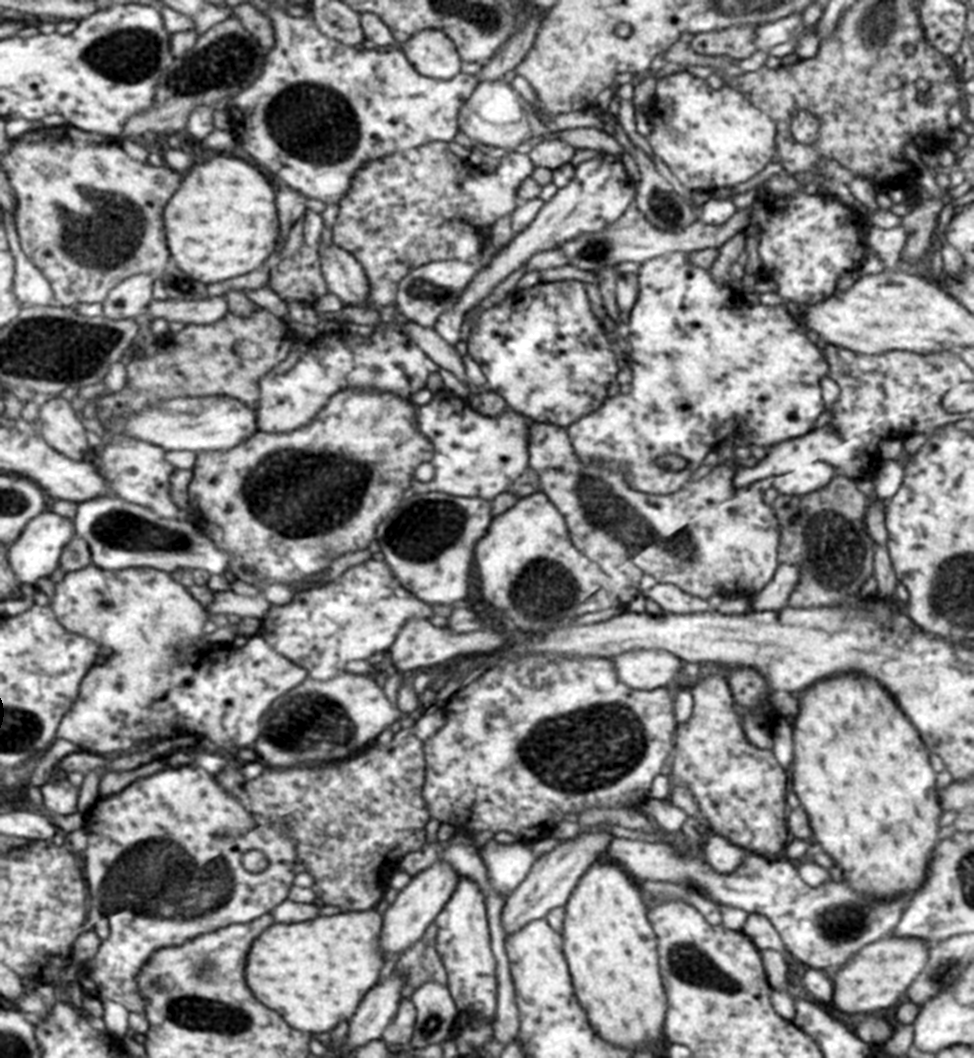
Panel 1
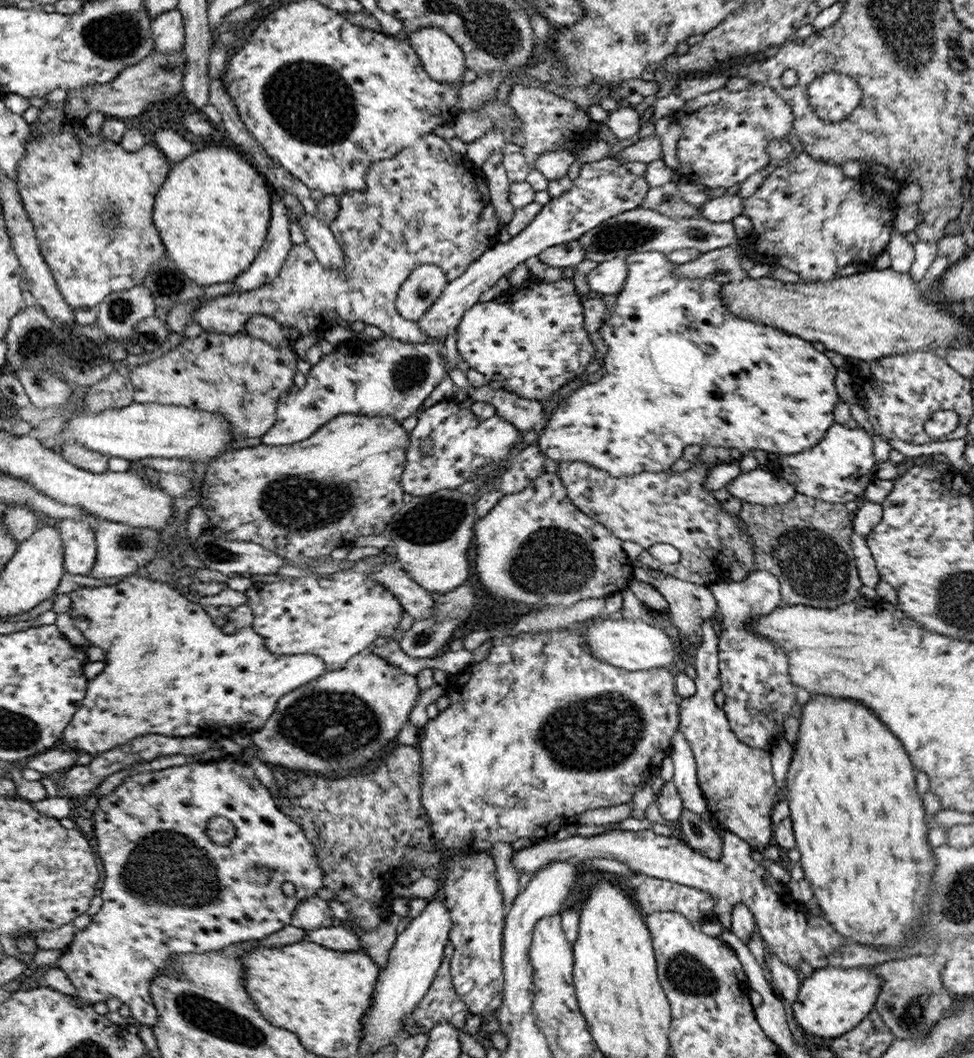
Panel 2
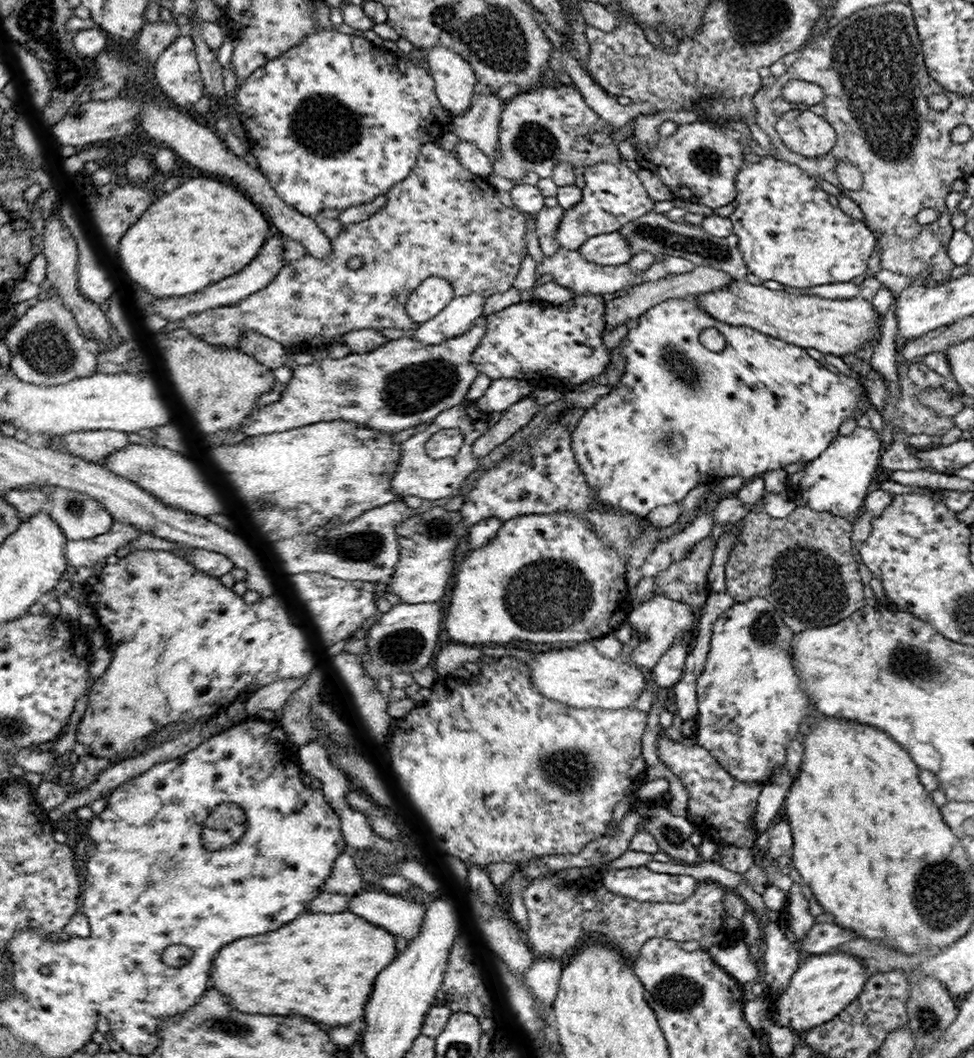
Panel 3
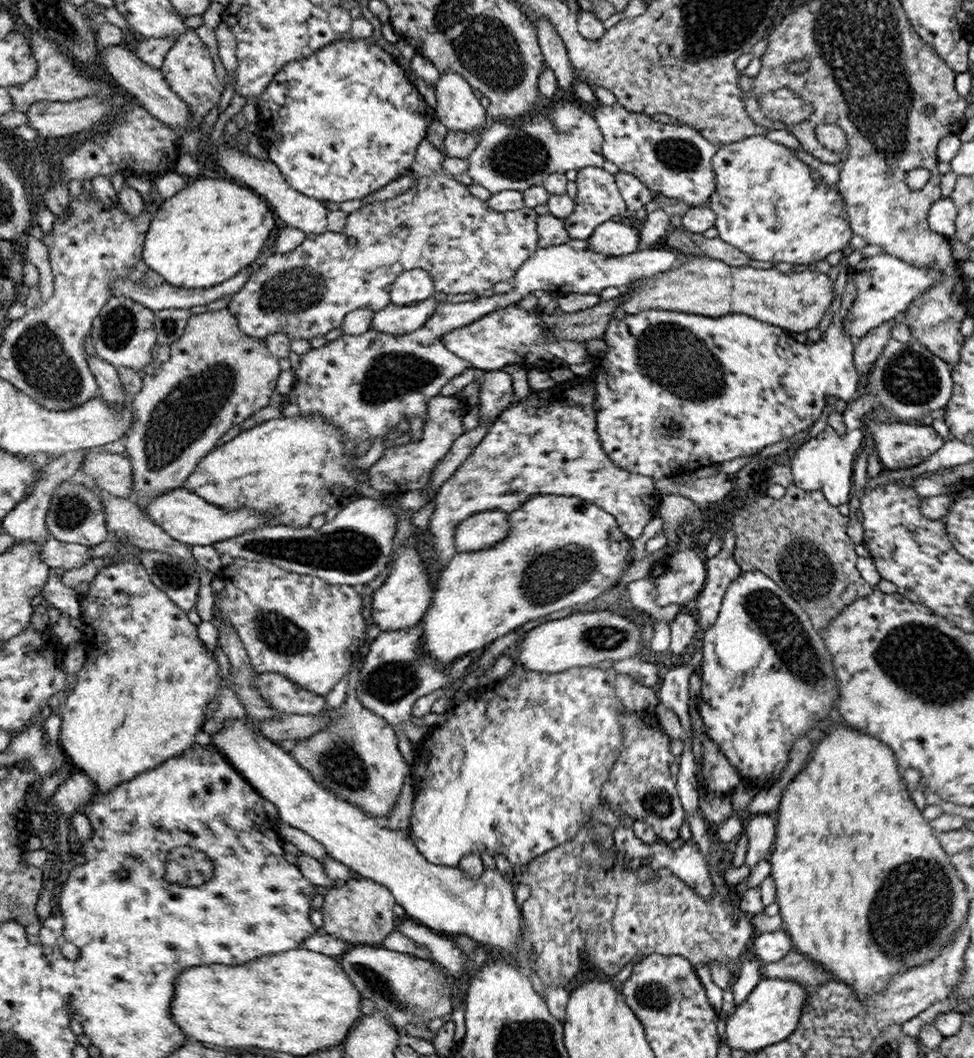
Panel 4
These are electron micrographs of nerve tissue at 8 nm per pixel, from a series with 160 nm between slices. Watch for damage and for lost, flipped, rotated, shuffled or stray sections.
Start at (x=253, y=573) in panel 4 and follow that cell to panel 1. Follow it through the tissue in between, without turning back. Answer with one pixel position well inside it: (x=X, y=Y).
(x=324, y=628)

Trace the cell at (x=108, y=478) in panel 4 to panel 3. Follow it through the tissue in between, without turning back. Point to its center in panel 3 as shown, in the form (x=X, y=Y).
(x=98, y=445)

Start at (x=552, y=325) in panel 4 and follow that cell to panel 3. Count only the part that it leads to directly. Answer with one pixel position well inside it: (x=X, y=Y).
(x=703, y=279)

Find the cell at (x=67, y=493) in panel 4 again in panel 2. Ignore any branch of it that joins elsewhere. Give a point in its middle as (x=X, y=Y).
(x=80, y=548)

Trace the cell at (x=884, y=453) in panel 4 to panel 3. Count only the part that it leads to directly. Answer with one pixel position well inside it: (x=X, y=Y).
(x=947, y=458)

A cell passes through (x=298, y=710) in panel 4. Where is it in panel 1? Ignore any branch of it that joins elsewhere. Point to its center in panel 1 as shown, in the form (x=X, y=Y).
(x=164, y=680)

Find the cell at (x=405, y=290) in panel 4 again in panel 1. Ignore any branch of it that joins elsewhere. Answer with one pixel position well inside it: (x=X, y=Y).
(x=423, y=296)

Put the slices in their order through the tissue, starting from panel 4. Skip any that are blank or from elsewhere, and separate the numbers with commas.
4, 3, 2, 1

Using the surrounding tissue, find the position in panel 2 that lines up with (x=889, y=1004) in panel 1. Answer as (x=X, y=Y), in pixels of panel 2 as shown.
(x=867, y=1023)

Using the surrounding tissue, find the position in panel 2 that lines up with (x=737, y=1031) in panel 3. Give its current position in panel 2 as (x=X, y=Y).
(x=740, y=1029)

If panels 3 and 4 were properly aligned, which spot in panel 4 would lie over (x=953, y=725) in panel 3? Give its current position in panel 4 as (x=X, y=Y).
(x=947, y=718)

